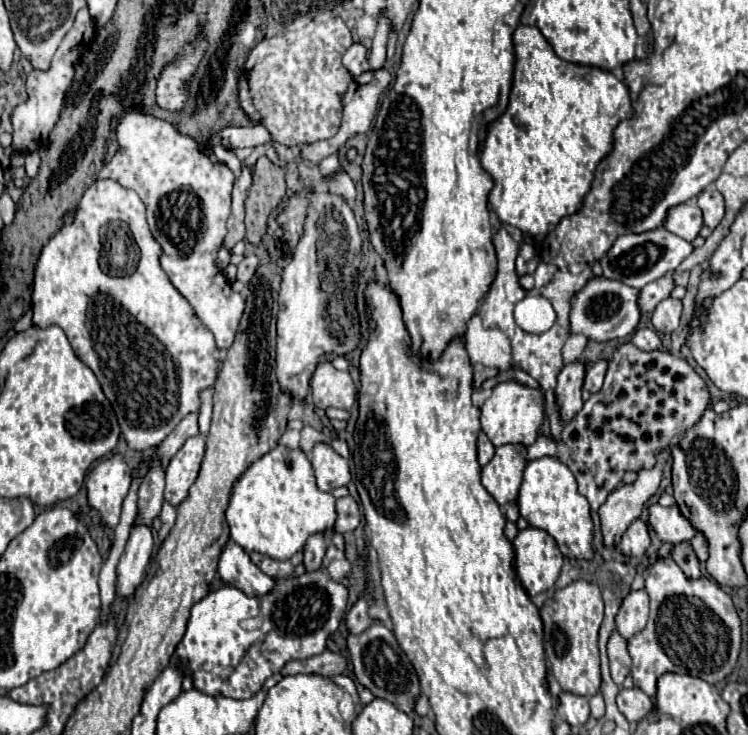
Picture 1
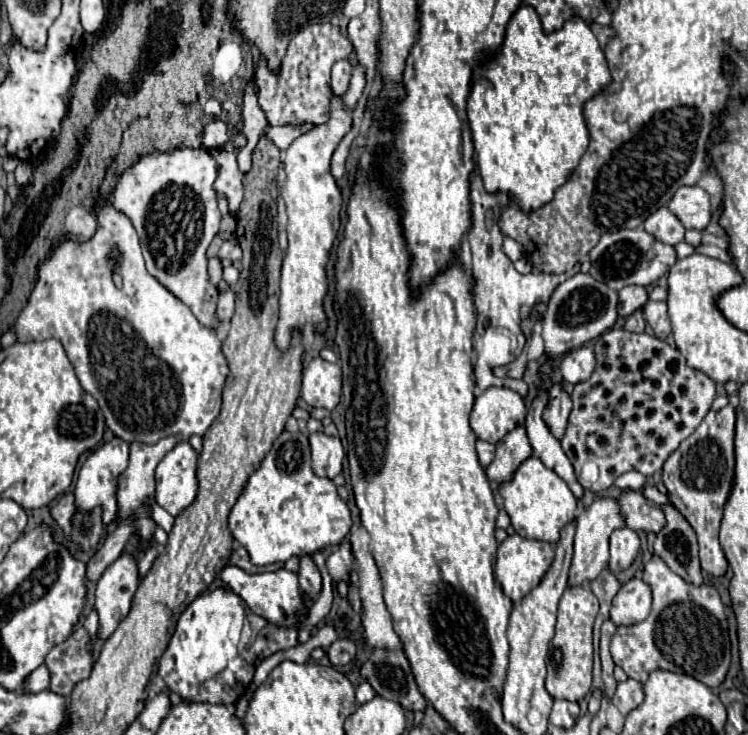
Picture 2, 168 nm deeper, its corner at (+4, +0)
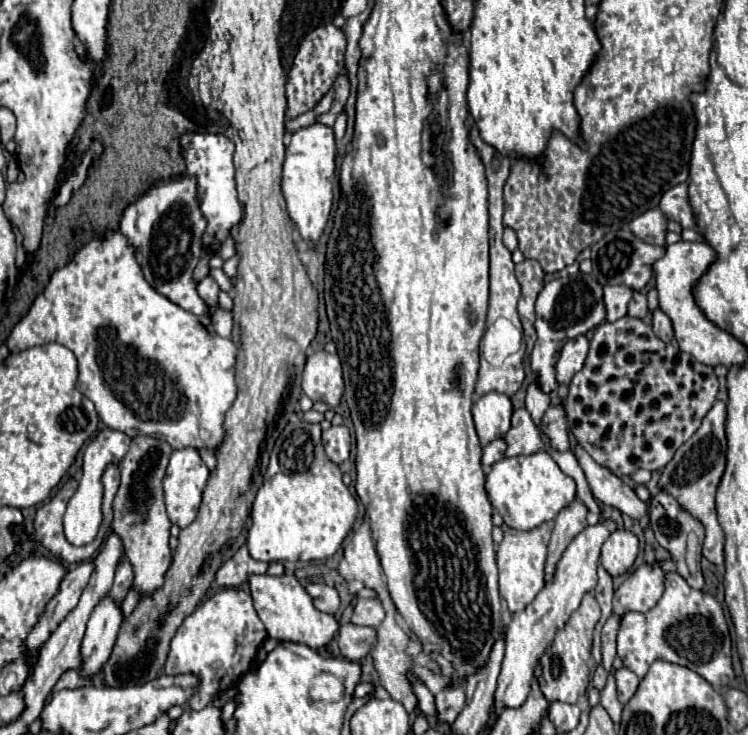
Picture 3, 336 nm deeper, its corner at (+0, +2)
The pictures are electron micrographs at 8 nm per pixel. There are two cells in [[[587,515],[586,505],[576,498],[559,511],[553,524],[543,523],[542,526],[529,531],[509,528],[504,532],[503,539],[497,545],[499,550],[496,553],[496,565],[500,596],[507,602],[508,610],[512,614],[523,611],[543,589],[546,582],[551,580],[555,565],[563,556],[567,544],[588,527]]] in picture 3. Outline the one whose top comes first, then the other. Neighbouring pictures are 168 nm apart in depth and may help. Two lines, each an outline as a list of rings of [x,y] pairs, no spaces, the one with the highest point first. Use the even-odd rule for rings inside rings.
[[[573,499],[569,505],[559,511],[555,521],[552,524],[553,532],[548,546],[548,556],[545,566],[545,582],[551,580],[555,565],[558,563],[567,544],[579,535],[580,531],[588,527],[586,521],[588,509],[579,499]]]
[[[543,523],[529,531],[509,528],[497,545],[499,550],[496,553],[496,565],[500,596],[507,602],[508,610],[512,614],[523,611],[546,585],[545,566],[552,532],[552,523]]]

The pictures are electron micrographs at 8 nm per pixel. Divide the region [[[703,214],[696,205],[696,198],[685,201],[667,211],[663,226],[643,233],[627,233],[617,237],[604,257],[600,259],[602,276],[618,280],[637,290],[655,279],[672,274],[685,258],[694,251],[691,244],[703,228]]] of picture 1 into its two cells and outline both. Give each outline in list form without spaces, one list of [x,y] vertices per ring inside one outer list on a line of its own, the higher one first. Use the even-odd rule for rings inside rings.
[[[696,198],[685,201],[667,211],[663,226],[667,232],[692,242],[703,228],[703,214],[696,205]]]
[[[664,226],[643,233],[627,233],[617,237],[612,247],[600,259],[600,266],[603,269],[602,276],[606,279],[621,281],[639,290],[647,283],[675,272],[692,251],[694,251],[694,246],[691,242],[667,232]]]

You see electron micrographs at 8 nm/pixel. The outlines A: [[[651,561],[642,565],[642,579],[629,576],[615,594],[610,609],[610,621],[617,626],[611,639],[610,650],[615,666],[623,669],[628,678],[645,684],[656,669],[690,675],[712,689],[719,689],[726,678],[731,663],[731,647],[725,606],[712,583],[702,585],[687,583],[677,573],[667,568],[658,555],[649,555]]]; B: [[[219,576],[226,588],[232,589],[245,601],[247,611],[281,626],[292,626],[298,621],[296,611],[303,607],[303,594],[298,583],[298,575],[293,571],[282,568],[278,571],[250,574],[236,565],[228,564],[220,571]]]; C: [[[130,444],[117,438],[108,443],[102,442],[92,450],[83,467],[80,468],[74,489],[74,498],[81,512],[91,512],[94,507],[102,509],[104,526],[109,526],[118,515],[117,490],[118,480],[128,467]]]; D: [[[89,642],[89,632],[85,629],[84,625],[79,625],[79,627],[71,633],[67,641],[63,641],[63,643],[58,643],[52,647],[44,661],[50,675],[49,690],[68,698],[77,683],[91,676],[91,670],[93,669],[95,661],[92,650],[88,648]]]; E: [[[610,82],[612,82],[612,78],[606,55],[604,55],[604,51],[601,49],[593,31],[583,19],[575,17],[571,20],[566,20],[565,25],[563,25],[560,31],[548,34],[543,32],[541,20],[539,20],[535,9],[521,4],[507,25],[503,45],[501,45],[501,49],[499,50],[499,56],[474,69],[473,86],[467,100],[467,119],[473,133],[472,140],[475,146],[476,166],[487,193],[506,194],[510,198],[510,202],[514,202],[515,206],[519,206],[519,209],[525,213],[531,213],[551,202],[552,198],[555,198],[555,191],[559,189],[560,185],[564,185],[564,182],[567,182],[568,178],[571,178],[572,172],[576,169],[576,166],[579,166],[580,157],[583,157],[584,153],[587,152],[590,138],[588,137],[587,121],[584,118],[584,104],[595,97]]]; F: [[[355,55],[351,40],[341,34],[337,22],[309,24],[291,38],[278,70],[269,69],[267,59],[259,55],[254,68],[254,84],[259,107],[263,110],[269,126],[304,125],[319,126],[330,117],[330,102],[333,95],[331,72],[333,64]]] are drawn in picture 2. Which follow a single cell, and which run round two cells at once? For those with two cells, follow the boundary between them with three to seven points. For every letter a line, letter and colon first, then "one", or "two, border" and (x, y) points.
A: two, border (642, 579), (650, 588), (650, 611), (643, 620), (635, 624), (617, 626)
B: one
C: one
D: one
E: one
F: one

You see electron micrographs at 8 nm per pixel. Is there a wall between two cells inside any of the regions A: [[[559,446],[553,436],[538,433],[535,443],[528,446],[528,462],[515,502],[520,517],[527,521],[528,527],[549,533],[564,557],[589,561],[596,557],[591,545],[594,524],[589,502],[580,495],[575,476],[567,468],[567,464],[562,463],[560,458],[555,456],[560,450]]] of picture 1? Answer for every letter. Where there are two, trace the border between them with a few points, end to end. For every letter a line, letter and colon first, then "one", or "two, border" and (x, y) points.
A: two, border (555, 456), (545, 455), (528, 461)

